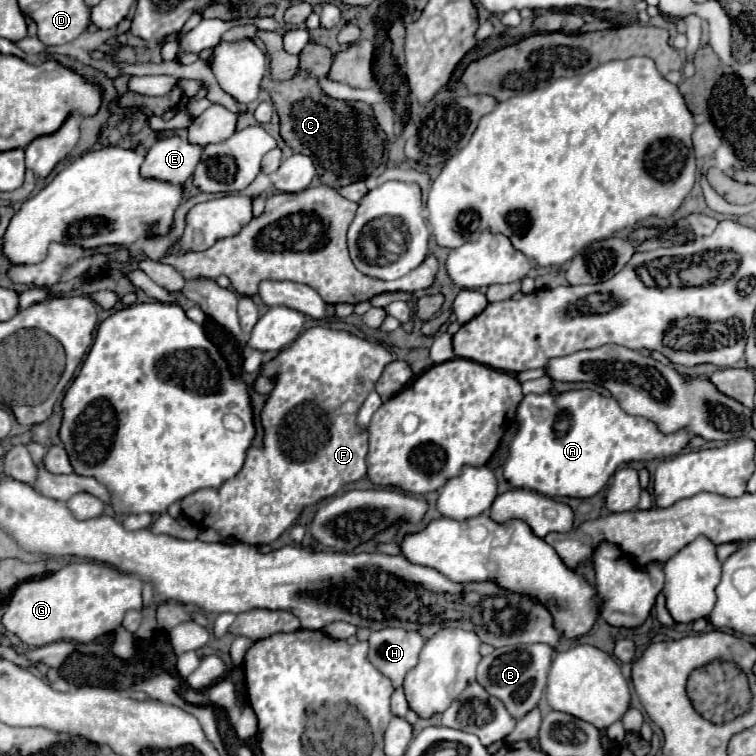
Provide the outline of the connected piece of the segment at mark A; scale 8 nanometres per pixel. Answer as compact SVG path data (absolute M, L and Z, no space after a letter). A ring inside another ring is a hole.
M583 389L583 391L567 391L567 393L559 393L557 397L553 395L525 395L523 401L519 403L517 407L517 421L519 421L519 431L511 443L511 451L509 451L509 459L505 463L505 479L511 487L517 487L517 489L531 489L531 491L537 491L541 495L547 495L547 497L579 497L579 499L585 499L585 497L593 497L597 495L609 481L609 477L617 471L617 467L625 465L625 463L631 463L631 461L649 461L649 459L665 459L665 457L673 457L677 453L681 453L689 441L693 439L691 433L687 431L675 431L671 435L665 435L659 431L657 423L651 423L649 419L643 419L643 417L635 417L635 415L627 415L619 403L613 399L613 397L603 397L595 391L589 391L589 389Z

